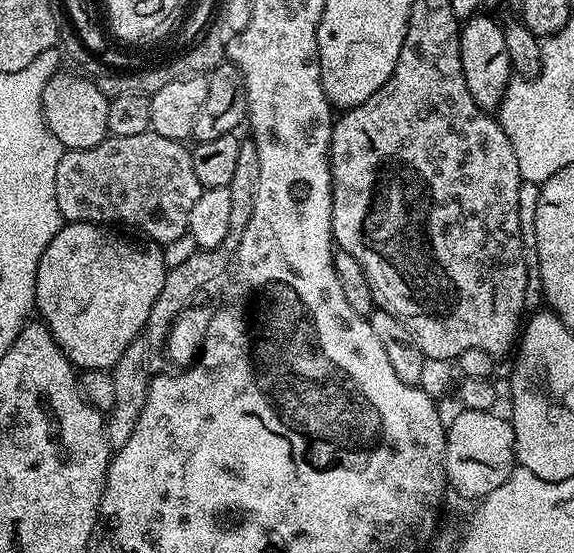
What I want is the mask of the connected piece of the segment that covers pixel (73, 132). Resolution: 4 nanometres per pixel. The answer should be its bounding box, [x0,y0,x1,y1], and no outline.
[42,74,109,151]

